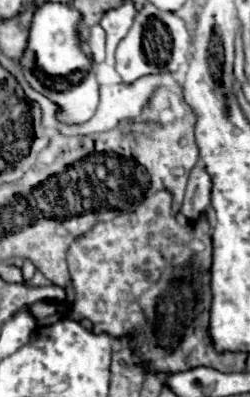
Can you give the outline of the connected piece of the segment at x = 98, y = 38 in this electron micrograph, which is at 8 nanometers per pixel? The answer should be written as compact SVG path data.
M101 25L91 27L89 31L89 47L91 47L91 55L95 63L101 63L105 59L105 31Z

